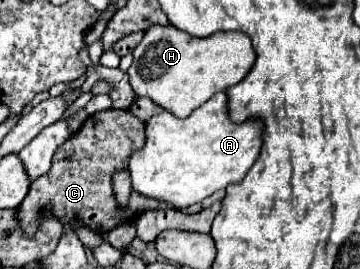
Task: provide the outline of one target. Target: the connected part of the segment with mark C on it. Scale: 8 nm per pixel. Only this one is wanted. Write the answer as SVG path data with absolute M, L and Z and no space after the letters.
M107 109L89 115L87 123L83 123L77 133L73 133L61 147L57 147L49 173L31 183L29 193L23 199L21 211L17 215L23 231L27 231L27 235L35 233L41 219L39 213L47 201L53 203L53 213L61 219L65 231L71 231L71 221L81 219L89 229L105 233L111 231L117 223L125 219L135 219L147 209L163 209L163 203L157 203L155 199L145 199L139 193L131 193L127 209L119 209L115 205L111 175L115 169L127 169L129 155L135 149L143 147L143 139L143 123L129 111Z

